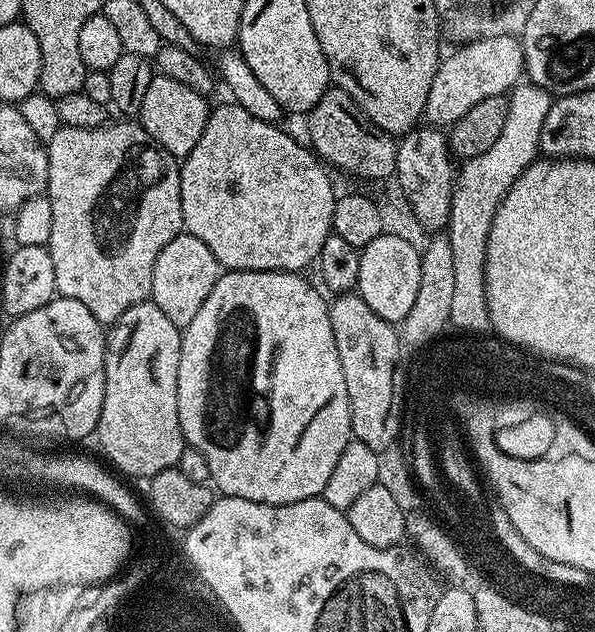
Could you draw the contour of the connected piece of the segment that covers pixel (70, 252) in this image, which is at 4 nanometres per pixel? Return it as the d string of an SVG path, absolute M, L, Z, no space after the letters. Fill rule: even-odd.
M118 120L122 122L107 121L105 126L93 126L92 128L76 128L75 126L57 127L58 131L51 136L50 142L45 143L48 156L48 180L45 193L52 204L52 236L48 243L48 249L52 256L52 266L56 268L56 288L58 294L64 298L80 300L84 308L96 316L96 320L103 324L113 324L128 312L136 304L147 301L152 295L152 272L156 268L156 256L172 244L172 240L178 234L183 233L182 224L182 172L179 159L174 158L166 150L163 150L150 133L142 127L138 120Z

